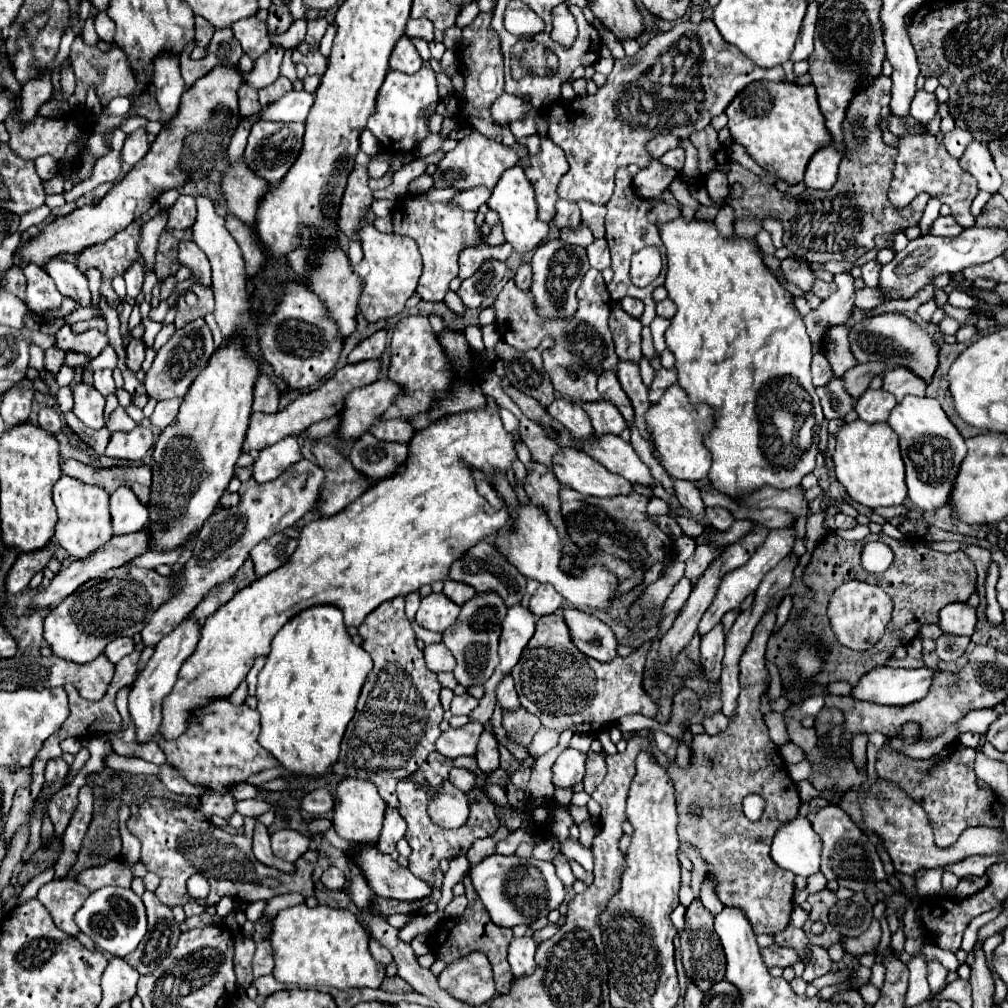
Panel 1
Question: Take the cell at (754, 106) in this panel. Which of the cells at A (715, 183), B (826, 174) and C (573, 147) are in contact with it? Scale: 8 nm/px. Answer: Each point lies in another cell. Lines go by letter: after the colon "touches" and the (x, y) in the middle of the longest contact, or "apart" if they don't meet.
A: apart
B: touches (811, 157)
C: touches (750, 83)

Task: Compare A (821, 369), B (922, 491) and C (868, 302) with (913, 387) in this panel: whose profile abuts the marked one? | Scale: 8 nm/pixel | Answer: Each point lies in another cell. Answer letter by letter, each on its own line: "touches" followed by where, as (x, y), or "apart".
A: apart
B: touches (911, 394)
C: apart

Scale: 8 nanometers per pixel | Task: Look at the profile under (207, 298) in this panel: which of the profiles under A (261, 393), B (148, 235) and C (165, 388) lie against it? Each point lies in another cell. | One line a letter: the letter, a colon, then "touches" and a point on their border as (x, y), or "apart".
A: apart
B: apart
C: touches (190, 321)

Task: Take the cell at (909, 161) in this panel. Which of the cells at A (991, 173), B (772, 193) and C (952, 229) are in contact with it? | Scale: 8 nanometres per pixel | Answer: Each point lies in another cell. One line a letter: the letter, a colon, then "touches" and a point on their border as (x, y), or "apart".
A: touches (969, 173)
B: touches (891, 182)
C: touches (958, 221)

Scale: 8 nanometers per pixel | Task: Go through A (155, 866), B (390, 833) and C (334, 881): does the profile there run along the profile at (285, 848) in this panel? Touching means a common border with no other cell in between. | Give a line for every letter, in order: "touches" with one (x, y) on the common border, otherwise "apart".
A: touches (301, 856)
B: apart
C: apart

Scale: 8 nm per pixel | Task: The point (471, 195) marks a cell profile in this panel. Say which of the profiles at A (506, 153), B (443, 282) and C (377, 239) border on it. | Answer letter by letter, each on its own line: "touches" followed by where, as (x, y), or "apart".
A: touches (474, 187)
B: touches (460, 208)
C: apart

